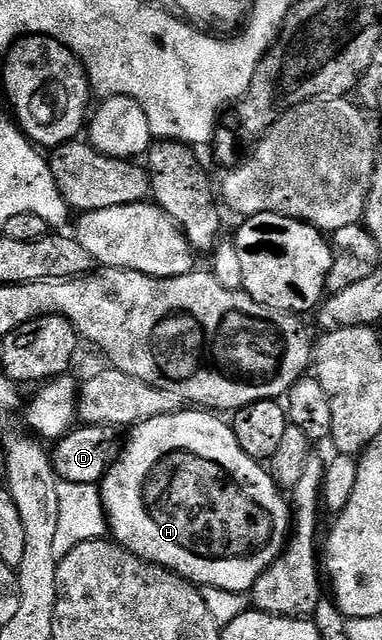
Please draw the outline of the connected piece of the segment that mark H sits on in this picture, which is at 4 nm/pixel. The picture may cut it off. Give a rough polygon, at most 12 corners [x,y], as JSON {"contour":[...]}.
{"contour":[[209,410],[151,418],[99,485],[107,528],[245,594],[291,508]]}

